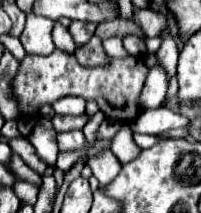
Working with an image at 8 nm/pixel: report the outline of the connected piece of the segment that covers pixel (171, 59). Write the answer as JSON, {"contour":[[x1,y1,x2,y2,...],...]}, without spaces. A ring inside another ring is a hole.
{"contour":[[168,28,163,31,159,38,162,40,159,50,156,53,148,54,145,63,149,69,156,64,160,64,167,72,170,80,176,74,179,52]]}

